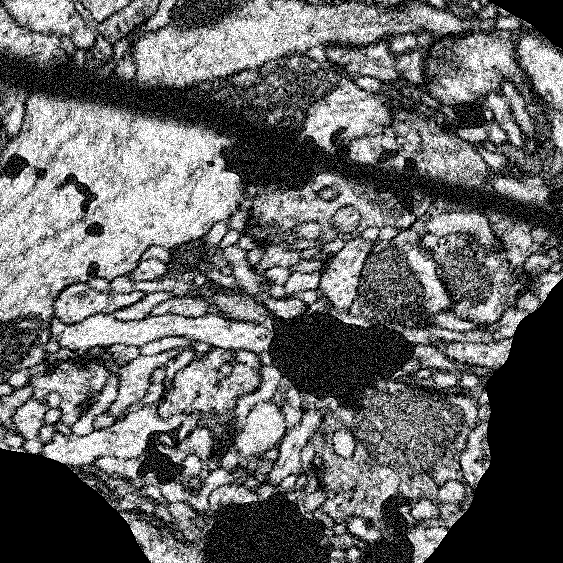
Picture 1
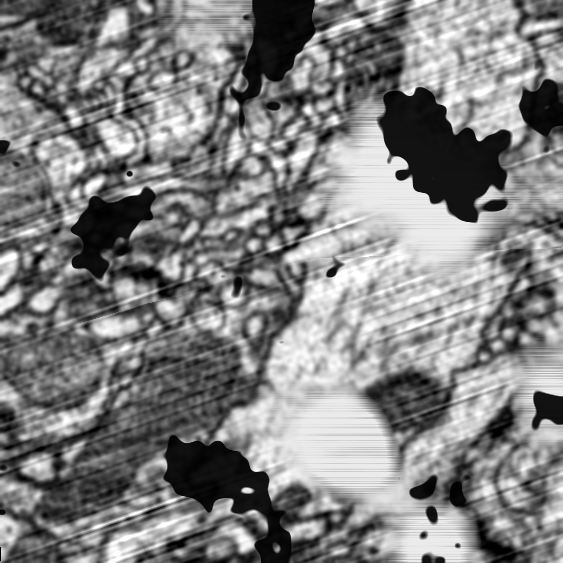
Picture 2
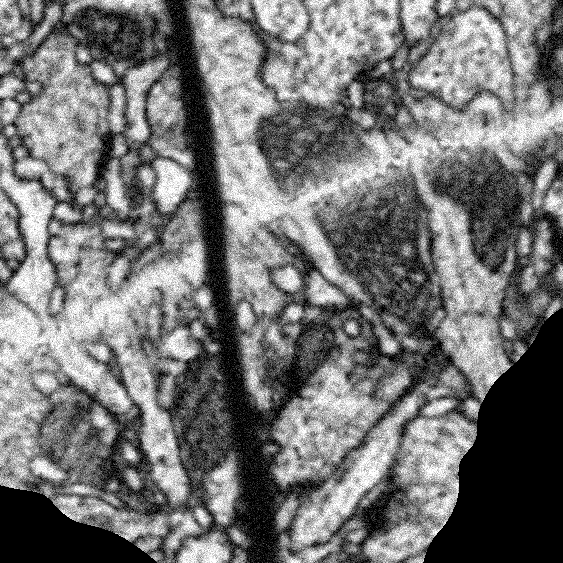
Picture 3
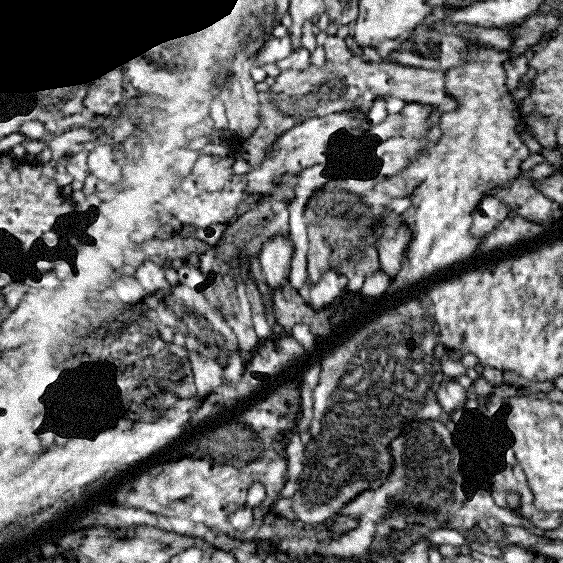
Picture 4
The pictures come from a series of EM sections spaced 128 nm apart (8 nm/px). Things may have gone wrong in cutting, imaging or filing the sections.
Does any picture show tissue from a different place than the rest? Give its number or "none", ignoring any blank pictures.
none

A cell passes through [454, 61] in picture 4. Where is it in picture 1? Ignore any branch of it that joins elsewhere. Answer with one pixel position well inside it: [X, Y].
[78, 380]

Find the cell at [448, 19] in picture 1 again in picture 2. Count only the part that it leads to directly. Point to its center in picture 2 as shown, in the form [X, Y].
[429, 464]

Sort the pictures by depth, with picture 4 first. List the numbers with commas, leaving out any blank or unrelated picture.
4, 3, 1, 2

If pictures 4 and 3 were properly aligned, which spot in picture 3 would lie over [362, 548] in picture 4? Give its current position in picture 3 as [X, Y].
[477, 270]

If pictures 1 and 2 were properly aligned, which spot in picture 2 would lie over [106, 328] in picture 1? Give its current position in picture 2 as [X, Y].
[301, 142]

